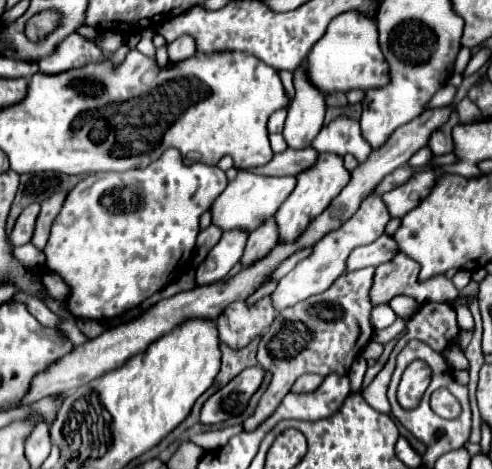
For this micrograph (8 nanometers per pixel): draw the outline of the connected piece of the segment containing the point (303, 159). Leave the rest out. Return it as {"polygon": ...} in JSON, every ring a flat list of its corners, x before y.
{"polygon":[[286,148,284,152,274,154,272,160,266,162,264,166,246,168,246,170,260,176,296,176,298,172,312,166,312,162,316,162,316,156,318,154,314,148,302,148,302,150]]}

